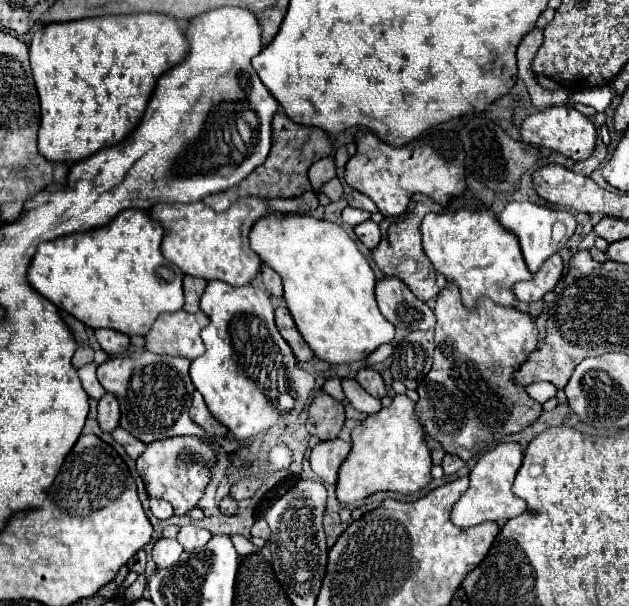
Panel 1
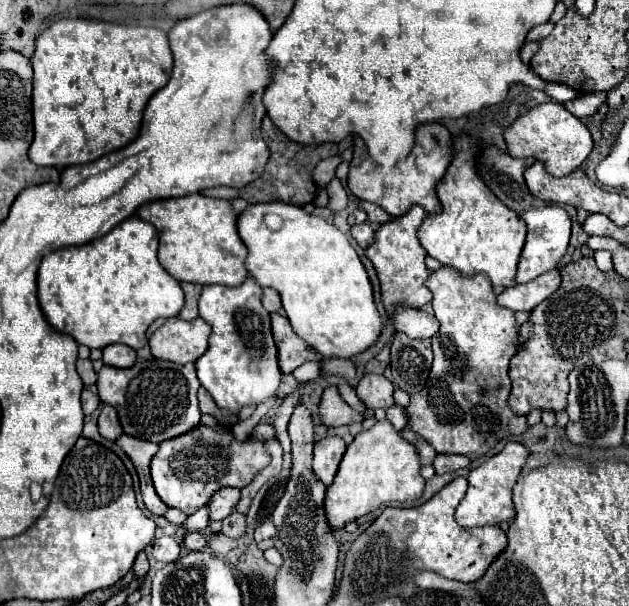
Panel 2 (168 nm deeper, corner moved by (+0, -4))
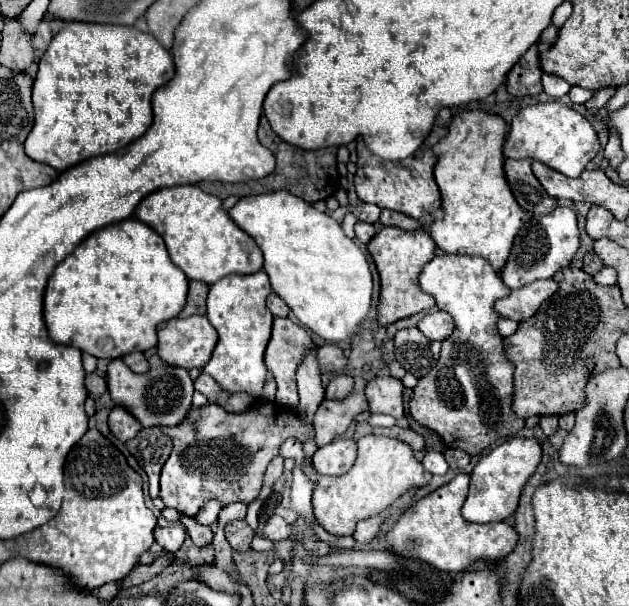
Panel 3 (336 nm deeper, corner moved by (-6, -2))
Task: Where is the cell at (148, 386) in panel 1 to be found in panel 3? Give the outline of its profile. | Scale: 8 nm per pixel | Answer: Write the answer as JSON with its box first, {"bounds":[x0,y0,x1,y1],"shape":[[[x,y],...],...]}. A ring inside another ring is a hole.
{"bounds":[106,358,194,428],"shape":[[[116,358],[108,364],[106,382],[114,404],[126,408],[144,428],[178,426],[192,408],[194,380],[190,378],[190,372],[180,366],[164,364],[158,368],[150,368],[144,374],[136,374],[120,358]]]}

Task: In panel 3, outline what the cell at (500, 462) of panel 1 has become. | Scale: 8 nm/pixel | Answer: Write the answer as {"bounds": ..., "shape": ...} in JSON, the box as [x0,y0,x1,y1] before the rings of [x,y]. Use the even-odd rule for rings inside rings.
{"bounds":[462,438,542,522],"shape":[[[512,438],[486,454],[472,472],[470,494],[462,506],[462,516],[468,522],[502,522],[518,508],[518,498],[524,482],[540,464],[542,450],[534,438]]]}

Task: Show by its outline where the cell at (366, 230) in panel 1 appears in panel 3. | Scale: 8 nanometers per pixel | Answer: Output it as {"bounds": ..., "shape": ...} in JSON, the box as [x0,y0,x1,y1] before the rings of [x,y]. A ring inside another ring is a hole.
{"bounds":[354,222,376,244],"shape":[[[358,222],[358,224],[354,226],[354,232],[356,232],[356,238],[358,238],[360,242],[364,242],[364,244],[366,244],[374,234],[376,234],[374,226],[368,224],[368,222]]]}

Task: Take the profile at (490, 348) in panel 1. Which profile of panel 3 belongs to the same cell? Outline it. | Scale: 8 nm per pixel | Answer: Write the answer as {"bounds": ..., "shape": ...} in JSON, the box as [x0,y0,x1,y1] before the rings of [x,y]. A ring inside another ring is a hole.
{"bounds":[410,254,524,456],"shape":[[[448,254],[436,256],[424,266],[424,270],[420,272],[420,288],[432,294],[436,306],[452,316],[454,332],[442,342],[440,360],[434,370],[418,380],[418,386],[414,388],[414,398],[410,400],[410,414],[418,424],[434,430],[448,448],[460,448],[470,456],[478,456],[490,444],[496,444],[502,438],[512,436],[524,428],[524,420],[512,412],[514,366],[504,352],[504,338],[498,334],[500,314],[494,310],[494,302],[508,296],[510,288],[506,288],[502,278],[494,272],[494,268],[490,268],[486,260],[476,256],[470,258]]]}

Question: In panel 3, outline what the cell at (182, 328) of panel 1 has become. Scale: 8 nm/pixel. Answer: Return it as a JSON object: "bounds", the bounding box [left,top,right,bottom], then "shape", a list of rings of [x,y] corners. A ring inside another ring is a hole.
{"bounds":[156,316,218,370],"shape":[[[190,316],[184,320],[172,318],[158,332],[158,346],[156,348],[158,348],[158,356],[166,364],[174,364],[174,366],[182,366],[182,368],[192,370],[192,368],[202,368],[210,360],[216,340],[218,340],[218,334],[206,316]]]}

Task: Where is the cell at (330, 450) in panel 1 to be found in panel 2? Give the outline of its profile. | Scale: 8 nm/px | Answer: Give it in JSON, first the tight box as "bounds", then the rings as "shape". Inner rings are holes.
{"bounds":[312,436,346,486],"shape":[[[326,436],[316,442],[312,470],[326,486],[332,484],[344,452],[346,452],[346,442],[338,436]]]}

